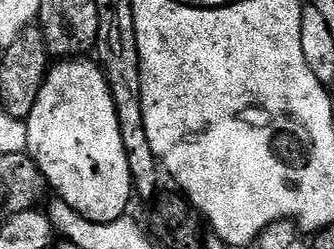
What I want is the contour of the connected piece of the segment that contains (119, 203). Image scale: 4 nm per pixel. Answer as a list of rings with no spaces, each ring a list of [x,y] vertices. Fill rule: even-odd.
[[[71,57],[65,61],[58,61],[47,70],[46,80],[40,89],[40,97],[36,97],[36,105],[32,108],[32,113],[24,121],[26,124],[26,132],[28,133],[28,141],[26,142],[26,151],[34,164],[40,169],[40,173],[46,178],[46,186],[51,192],[55,191],[57,198],[61,202],[67,203],[73,211],[81,217],[93,223],[112,223],[117,224],[118,218],[125,213],[130,207],[130,195],[135,194],[134,179],[130,175],[128,169],[128,157],[124,153],[124,141],[120,141],[120,125],[116,121],[116,105],[112,101],[112,93],[108,89],[108,81],[104,77],[102,68],[97,62],[91,61],[86,57]]]

